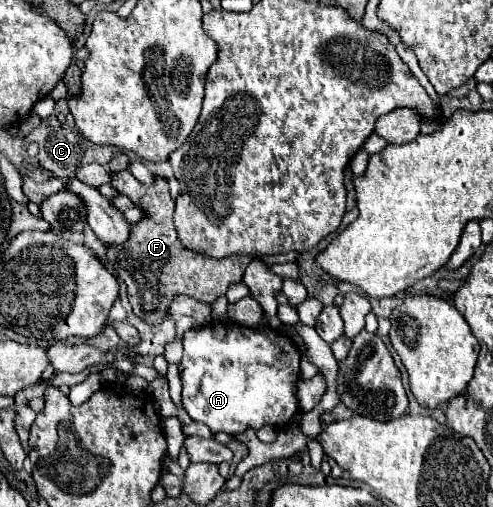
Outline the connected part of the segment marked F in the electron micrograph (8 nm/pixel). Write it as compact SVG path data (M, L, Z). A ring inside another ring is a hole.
M127 169L111 171L111 185L119 195L129 197L141 211L143 219L131 225L129 239L123 245L105 245L107 259L115 273L125 281L129 303L133 313L147 323L161 323L169 315L169 305L177 295L189 295L201 303L213 303L227 293L227 287L239 281L245 267L251 263L251 255L227 255L215 259L203 253L195 253L179 241L173 225L175 201L169 195L169 183L165 177L155 177L151 187L137 181Z

